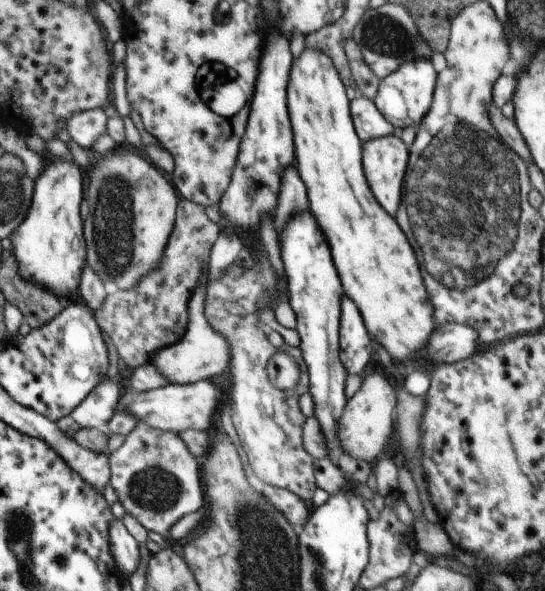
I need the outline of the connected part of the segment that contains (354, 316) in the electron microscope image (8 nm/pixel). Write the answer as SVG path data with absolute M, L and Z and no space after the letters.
M342 299L340 317L340 361L347 373L360 375L370 361L372 339L352 299Z

